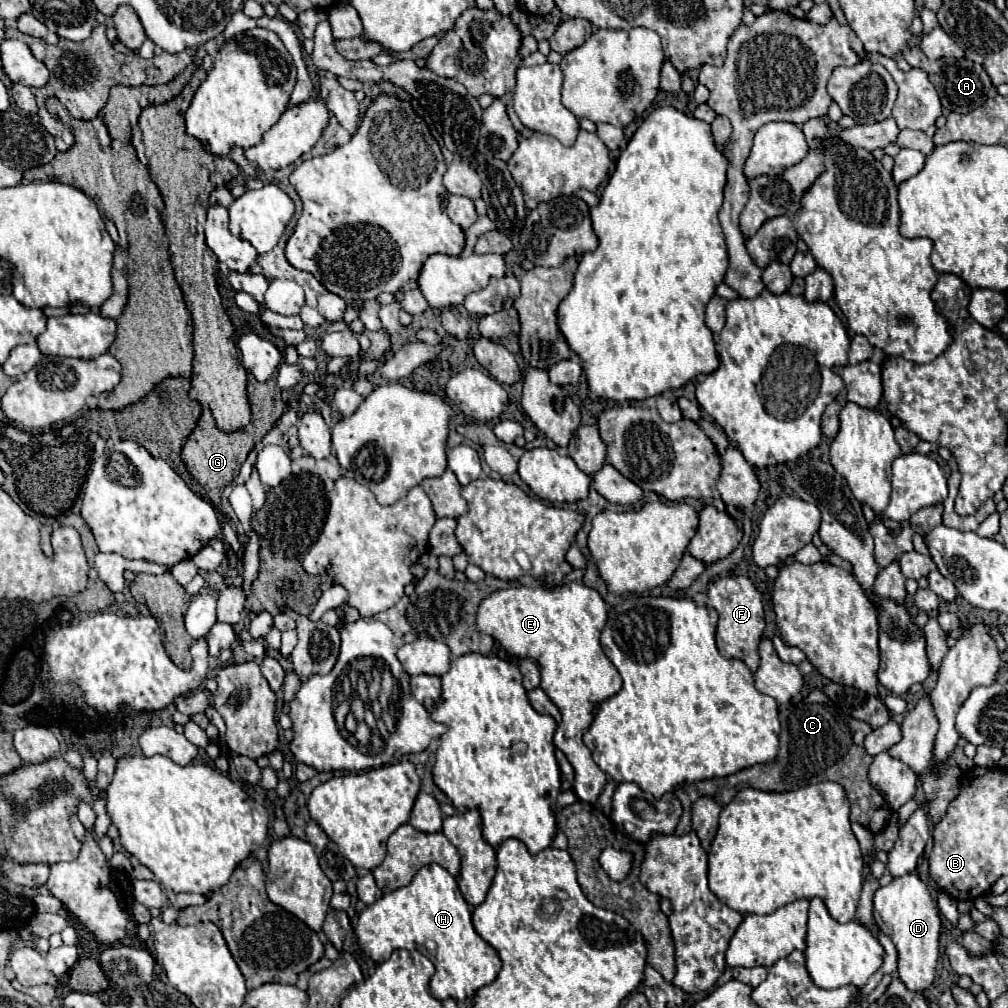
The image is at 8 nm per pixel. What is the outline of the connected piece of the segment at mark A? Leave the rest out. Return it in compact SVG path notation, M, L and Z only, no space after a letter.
M917 46L909 48L903 52L903 58L913 66L913 68L921 68L929 74L931 82L935 84L941 104L943 108L947 108L949 112L961 112L961 114L969 114L975 108L979 108L985 100L987 100L987 92L991 90L991 80L987 76L987 72L983 70L981 64L975 64L967 58L963 60L953 60L953 58L941 58L941 60L929 60Z

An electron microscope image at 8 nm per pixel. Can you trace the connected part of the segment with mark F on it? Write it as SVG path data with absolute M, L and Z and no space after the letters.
M745 576L717 578L713 584L709 584L707 606L715 608L719 614L715 638L717 638L717 648L721 652L721 656L743 660L747 664L747 668L751 672L755 672L759 668L757 646L759 646L759 640L763 636L763 628L766 626L763 600L761 600L759 590Z

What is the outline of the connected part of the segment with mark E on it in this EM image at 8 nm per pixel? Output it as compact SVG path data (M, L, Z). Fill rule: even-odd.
M569 582L555 590L547 590L541 586L535 586L535 588L519 586L519 588L497 590L481 602L481 608L477 612L477 630L479 632L493 636L507 650L509 656L531 658L537 662L539 672L541 672L541 688L553 700L553 704L561 710L562 721L554 734L553 743L557 749L565 752L567 760L571 762L571 766L575 770L573 788L575 788L577 798L585 800L589 804L597 802L607 778L605 778L605 772L593 762L591 750L583 744L583 734L591 726L599 704L605 702L607 698L611 698L613 694L617 694L623 684L617 668L611 664L611 660L605 656L605 652L601 650L601 644L599 644L599 636L601 636L605 622L607 622L607 604L599 596L599 592L593 588L587 588L583 584L577 584L577 582Z

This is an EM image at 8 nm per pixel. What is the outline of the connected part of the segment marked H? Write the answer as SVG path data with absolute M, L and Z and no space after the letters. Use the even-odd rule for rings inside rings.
M439 864L423 866L407 886L397 888L367 906L359 914L355 934L361 950L375 962L385 962L391 952L399 948L419 950L427 956L435 964L429 988L439 1000L451 996L453 1000L463 1002L481 986L493 982L501 970L497 952L481 940L471 924L471 910L459 892L457 880Z

